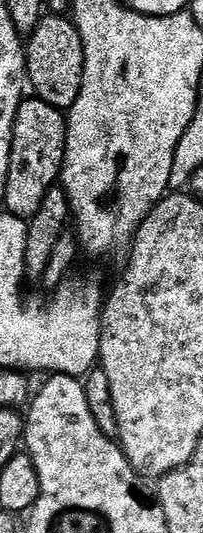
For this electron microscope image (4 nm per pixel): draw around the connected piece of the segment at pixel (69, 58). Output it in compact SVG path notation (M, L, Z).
M44 16L28 36L25 54L26 76L30 88L37 91L36 96L62 111L70 109L81 90L82 67L85 65L82 43L72 20L66 16Z

